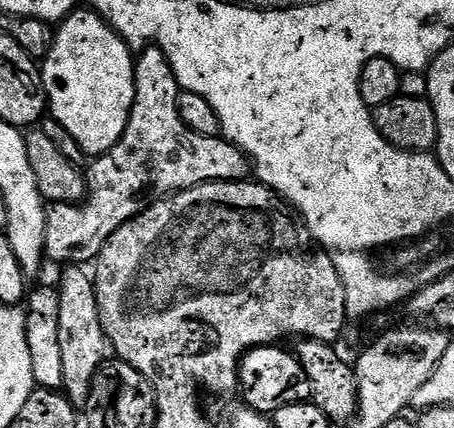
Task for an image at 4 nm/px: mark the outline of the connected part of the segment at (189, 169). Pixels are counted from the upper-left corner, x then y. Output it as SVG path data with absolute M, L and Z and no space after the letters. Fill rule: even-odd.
M155 47L139 50L134 61L134 103L130 111L130 119L126 123L126 131L122 139L110 151L95 158L86 169L86 196L75 205L52 203L47 206L46 235L44 236L44 251L49 262L61 261L64 267L84 267L95 262L102 247L130 219L140 214L149 199L159 199L181 189L189 189L209 180L208 169L244 169L249 168L248 157L238 146L223 136L207 137L198 135L182 123L178 115L178 99L182 92L172 70L170 59L162 50Z

